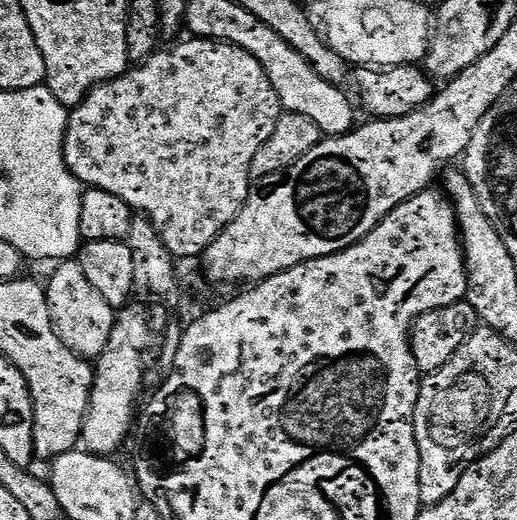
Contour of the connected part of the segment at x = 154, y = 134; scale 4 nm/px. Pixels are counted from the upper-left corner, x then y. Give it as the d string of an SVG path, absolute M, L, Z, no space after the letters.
M187 38L184 44L176 46L172 52L156 50L144 64L128 67L122 76L116 80L106 80L104 84L92 90L76 108L70 109L67 117L67 133L63 143L65 162L79 183L87 188L100 188L109 194L117 194L136 213L148 216L161 234L161 242L171 251L172 256L202 257L207 248L224 230L237 218L241 206L245 206L247 196L253 187L251 167L257 150L261 150L261 142L273 134L281 115L281 105L277 98L277 90L273 90L273 82L269 82L267 72L261 62L239 44L231 44L227 40L205 40L202 38Z

